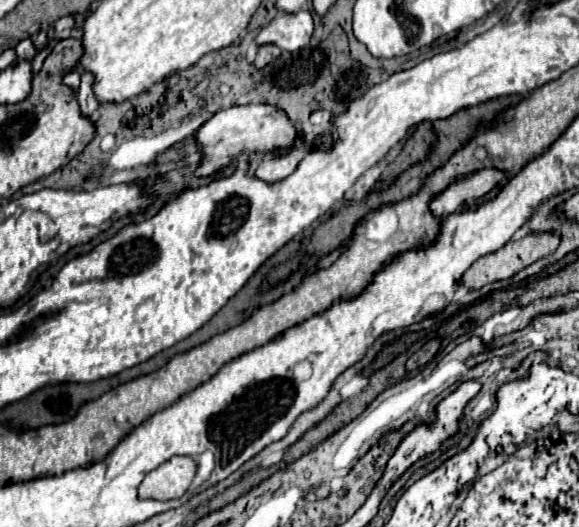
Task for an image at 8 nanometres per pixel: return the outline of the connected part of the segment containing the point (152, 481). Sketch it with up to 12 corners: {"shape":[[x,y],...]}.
{"shape":[[178,455],[150,471],[140,499],[178,499],[196,475]]}

